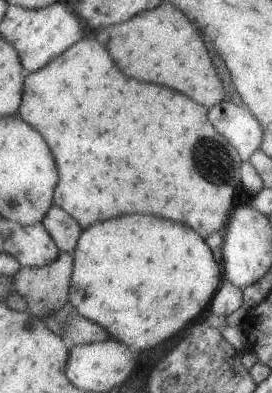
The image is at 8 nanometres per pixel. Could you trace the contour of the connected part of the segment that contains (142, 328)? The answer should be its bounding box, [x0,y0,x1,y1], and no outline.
[69,214,222,353]

